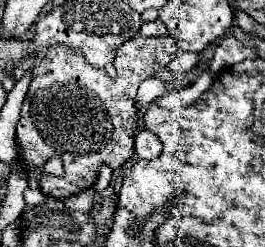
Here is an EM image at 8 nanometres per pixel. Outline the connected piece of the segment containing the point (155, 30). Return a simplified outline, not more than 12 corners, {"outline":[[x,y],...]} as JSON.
{"outline":[[159,20],[145,22],[139,32],[143,36],[163,36],[165,26]]}

